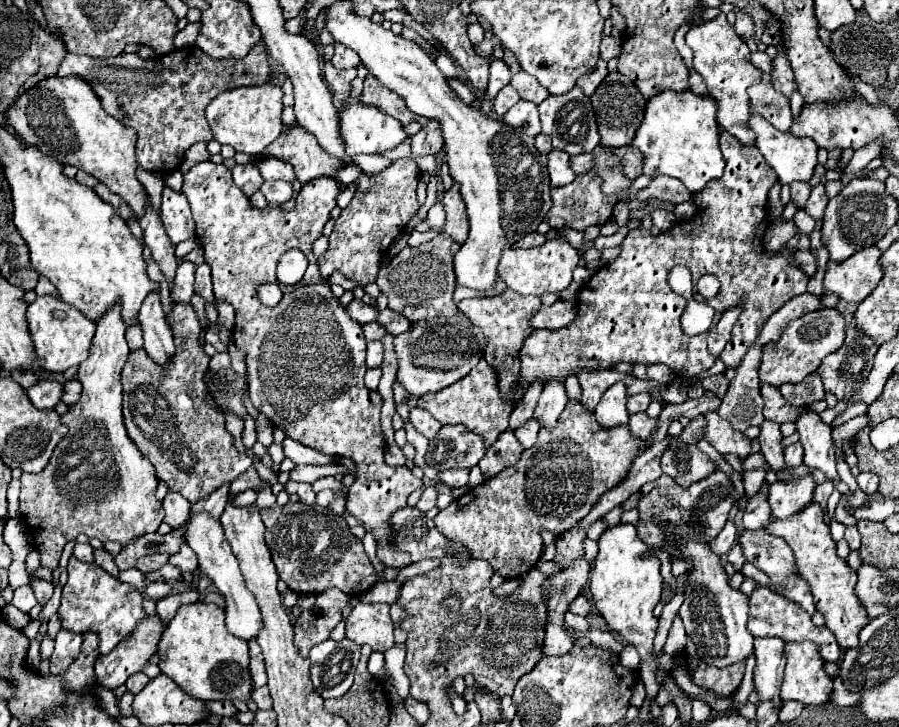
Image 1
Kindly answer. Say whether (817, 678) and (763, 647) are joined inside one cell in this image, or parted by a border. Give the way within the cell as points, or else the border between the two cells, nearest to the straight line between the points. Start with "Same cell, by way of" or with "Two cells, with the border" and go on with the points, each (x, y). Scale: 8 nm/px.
Two cells, with the border (783, 702), (783, 700), (780, 698), (780, 692), (786, 665), (786, 657), (784, 650), (785, 642)

